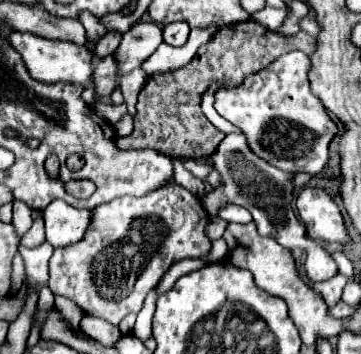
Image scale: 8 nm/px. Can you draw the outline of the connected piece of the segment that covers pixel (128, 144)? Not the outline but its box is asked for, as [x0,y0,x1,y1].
[116,20,316,158]

